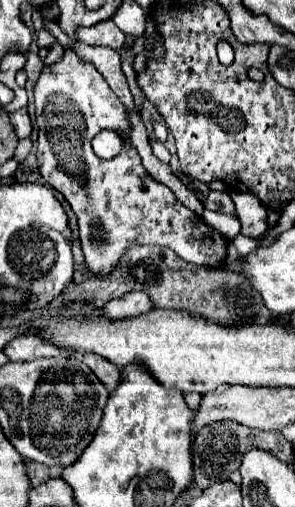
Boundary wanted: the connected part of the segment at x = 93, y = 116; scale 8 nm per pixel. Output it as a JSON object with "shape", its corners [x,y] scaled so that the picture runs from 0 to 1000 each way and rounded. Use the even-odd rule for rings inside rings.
{"shape":[[[224,97],[197,124],[176,124],[142,136],[136,156],[115,172],[115,191],[122,191],[122,243],[136,250],[136,266],[129,266],[136,341],[149,357],[169,361],[190,377],[203,377],[224,389],[224,396],[244,404],[244,416],[264,428],[271,475],[278,475],[292,523],[319,542],[359,546],[393,527],[420,495],[461,483],[563,483],[597,499],[624,499],[624,511],[664,523],[753,527],[766,519],[766,499],[773,499],[766,467],[753,471],[739,456],[698,448],[698,440],[658,416],[624,408],[563,365],[522,357],[495,341],[461,294],[441,286],[434,274],[441,243],[414,199],[386,187],[386,179],[359,168],[353,152],[305,124],[278,120],[251,101]],[[346,254],[400,258],[420,270],[420,290],[407,306],[393,306],[373,318],[339,314],[312,298],[312,274]]]}

